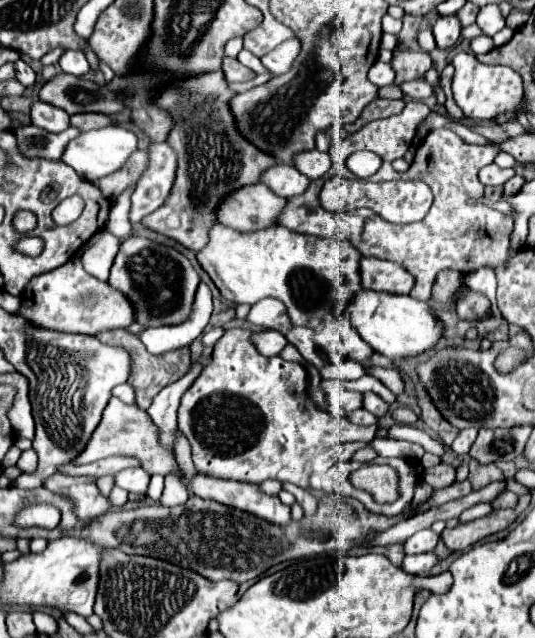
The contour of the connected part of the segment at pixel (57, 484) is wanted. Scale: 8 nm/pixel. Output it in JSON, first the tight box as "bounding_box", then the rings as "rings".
{"bounding_box":[43,474,111,522],"rings":[[[53,474],[43,482],[43,488],[69,498],[75,516],[83,522],[87,522],[89,518],[97,518],[111,508],[107,496],[99,494],[95,478],[71,478],[63,474]]]}

